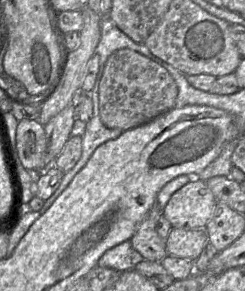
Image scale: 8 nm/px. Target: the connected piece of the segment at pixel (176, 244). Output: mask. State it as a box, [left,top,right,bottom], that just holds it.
[166,227,208,261]

